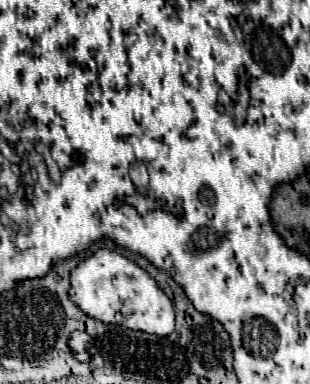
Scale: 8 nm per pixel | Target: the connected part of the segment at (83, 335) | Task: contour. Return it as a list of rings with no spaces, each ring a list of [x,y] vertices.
[[[72,332],[72,336],[68,338],[68,348],[76,356],[76,360],[86,362],[86,360],[92,360],[90,342],[92,342],[92,336],[88,336],[88,332]]]

